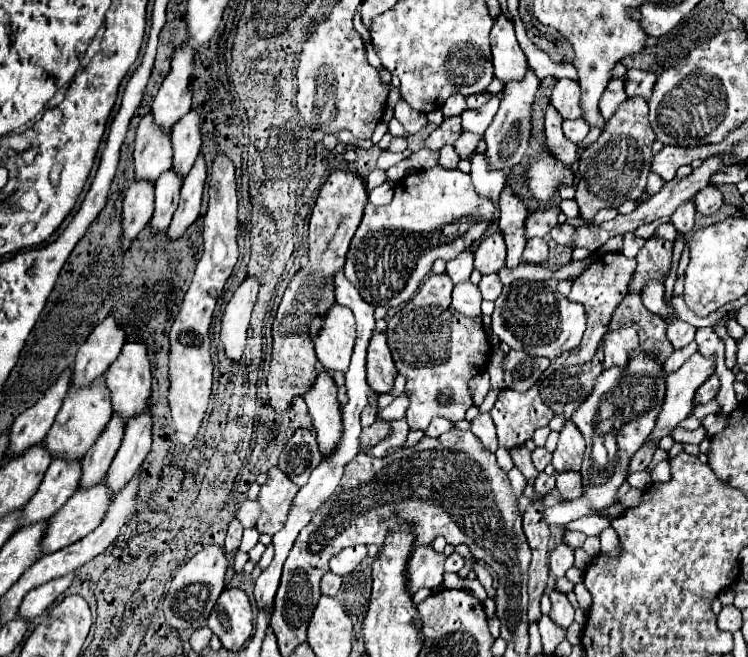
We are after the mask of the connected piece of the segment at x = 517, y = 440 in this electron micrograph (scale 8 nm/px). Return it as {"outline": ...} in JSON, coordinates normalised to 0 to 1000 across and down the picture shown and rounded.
{"outline":[[[710,589],[702,598],[672,592],[662,619],[656,623],[664,650],[667,680],[686,683],[710,668],[713,656],[729,650],[742,629],[723,610],[721,592]]]}

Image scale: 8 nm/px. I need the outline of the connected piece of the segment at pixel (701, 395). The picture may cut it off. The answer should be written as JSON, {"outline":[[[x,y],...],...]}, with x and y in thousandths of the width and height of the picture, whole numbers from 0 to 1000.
{"outline":[[[951,571],[951,574],[932,592],[929,610],[940,616],[940,613],[951,610],[951,607],[959,601],[959,595],[961,595],[961,577],[959,577],[959,571]]]}

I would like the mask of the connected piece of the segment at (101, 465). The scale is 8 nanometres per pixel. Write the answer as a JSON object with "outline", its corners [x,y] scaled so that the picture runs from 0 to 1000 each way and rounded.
{"outline":[[[151,632],[146,647],[140,650],[138,662],[132,662],[132,668],[122,680],[122,686],[116,686],[116,693],[108,699],[106,744],[116,744],[116,741],[124,741],[127,735],[138,732],[138,726],[143,723],[143,714],[162,677],[162,668],[164,668],[164,641],[156,632]]]}

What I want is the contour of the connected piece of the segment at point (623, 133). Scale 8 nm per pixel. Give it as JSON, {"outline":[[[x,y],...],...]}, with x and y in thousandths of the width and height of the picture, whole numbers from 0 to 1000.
{"outline":[[[854,145],[838,148],[811,184],[811,196],[803,202],[803,209],[777,236],[777,272],[771,279],[769,306],[774,309],[774,321],[782,336],[790,336],[801,318],[828,315],[833,306],[854,303],[860,294],[873,245],[870,218],[876,212],[865,169],[868,160],[862,151],[854,151]]]}

